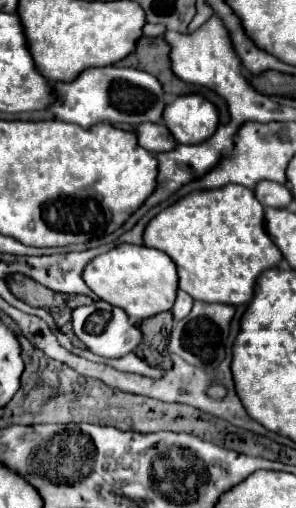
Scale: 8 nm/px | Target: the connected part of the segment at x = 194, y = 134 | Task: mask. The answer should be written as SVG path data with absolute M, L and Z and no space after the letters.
M180 95L164 107L162 119L178 143L206 141L218 127L216 107L202 95Z

